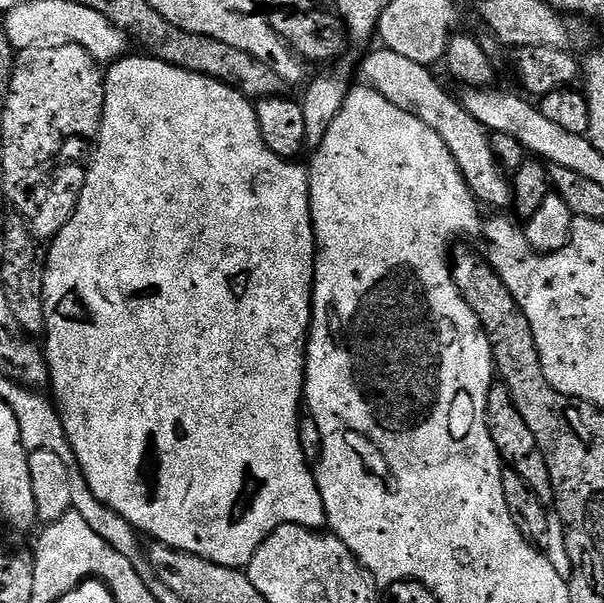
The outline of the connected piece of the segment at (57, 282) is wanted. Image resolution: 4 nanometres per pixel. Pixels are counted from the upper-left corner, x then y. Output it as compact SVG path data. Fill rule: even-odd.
M126 54L119 60L112 61L104 73L105 105L97 128L97 139L93 152L93 161L88 161L85 169L83 190L79 194L79 202L63 230L54 236L47 248L45 261L45 330L43 333L43 351L49 364L51 377L52 399L61 413L63 430L71 442L71 450L77 459L76 467L80 475L85 477L87 486L99 502L106 504L115 514L123 514L127 522L138 533L145 532L150 541L165 544L176 552L190 552L199 558L207 558L219 566L244 569L251 562L255 550L273 531L284 524L298 524L304 528L321 530L326 527L323 494L319 494L319 486L310 461L303 454L303 446L299 446L299 417L303 412L303 397L305 394L305 346L309 342L309 324L313 320L313 271L317 265L317 239L313 233L313 219L309 213L309 169L304 163L293 158L275 154L263 142L263 134L259 134L259 122L254 101L241 92L235 91L230 84L213 80L198 72L188 72L176 68L148 54L132 56Z

